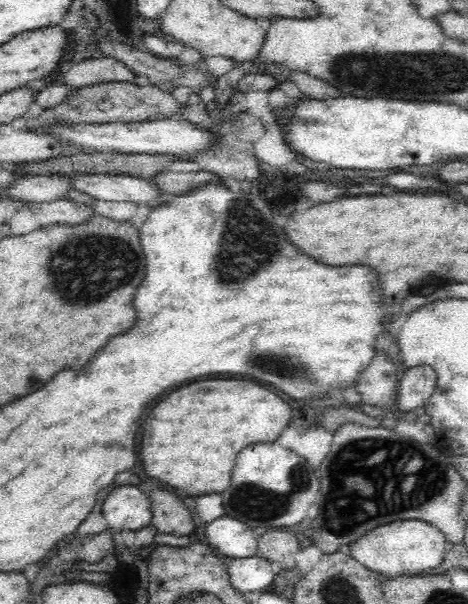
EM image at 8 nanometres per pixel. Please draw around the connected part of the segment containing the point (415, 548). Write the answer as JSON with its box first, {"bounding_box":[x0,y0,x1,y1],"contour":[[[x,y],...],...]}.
{"bounding_box":[345,520,446,579],"contour":[[[421,520],[391,522],[371,529],[345,550],[356,562],[390,579],[400,575],[420,575],[438,568],[444,561],[446,538],[434,525]]]}

